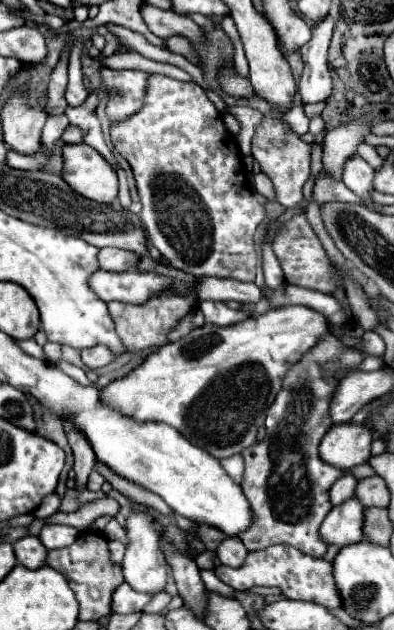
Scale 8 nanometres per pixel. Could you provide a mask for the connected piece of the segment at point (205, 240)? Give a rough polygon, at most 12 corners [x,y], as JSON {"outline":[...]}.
{"outline":[[149,75],[111,141],[149,239],[253,281],[265,209],[195,81]]}

